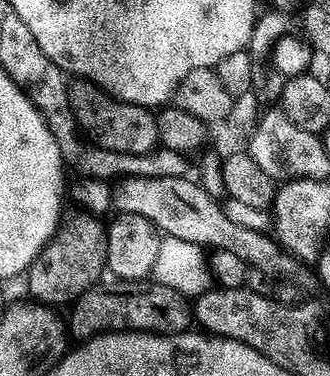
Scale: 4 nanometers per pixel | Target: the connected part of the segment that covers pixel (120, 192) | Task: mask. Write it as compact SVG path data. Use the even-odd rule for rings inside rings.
M125 176L112 189L112 205L117 213L142 214L142 218L150 218L154 226L159 228L165 237L173 236L180 238L182 242L194 243L198 247L211 250L214 248L217 253L229 252L237 258L242 258L242 262L248 264L253 273L265 272L268 276L277 276L280 282L295 282L301 286L307 286L314 280L313 273L307 272L305 265L301 263L291 252L280 244L279 239L273 238L268 232L259 232L254 229L247 229L232 222L225 212L225 205L216 201L206 189L200 184L195 184L188 176L178 178L146 178L145 176Z

